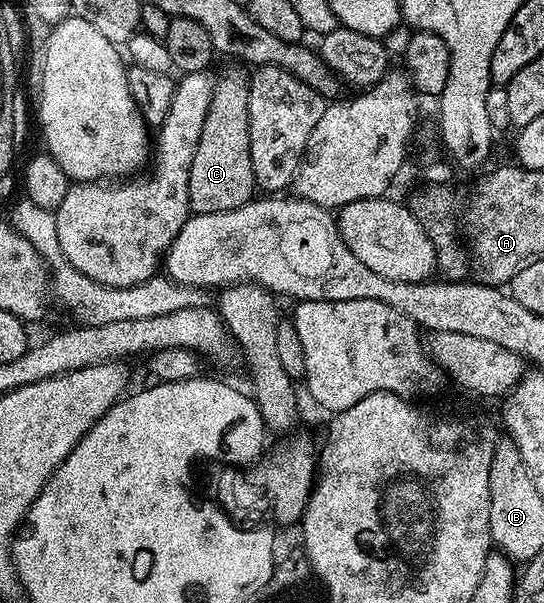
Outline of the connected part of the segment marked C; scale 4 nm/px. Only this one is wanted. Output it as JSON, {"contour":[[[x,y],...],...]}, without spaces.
{"contour":[[[227,70],[215,78],[213,100],[205,116],[205,128],[201,128],[201,141],[193,156],[193,168],[189,168],[189,204],[197,214],[216,214],[241,208],[256,197],[257,187],[253,176],[253,156],[249,156],[249,78],[239,70]]]}

